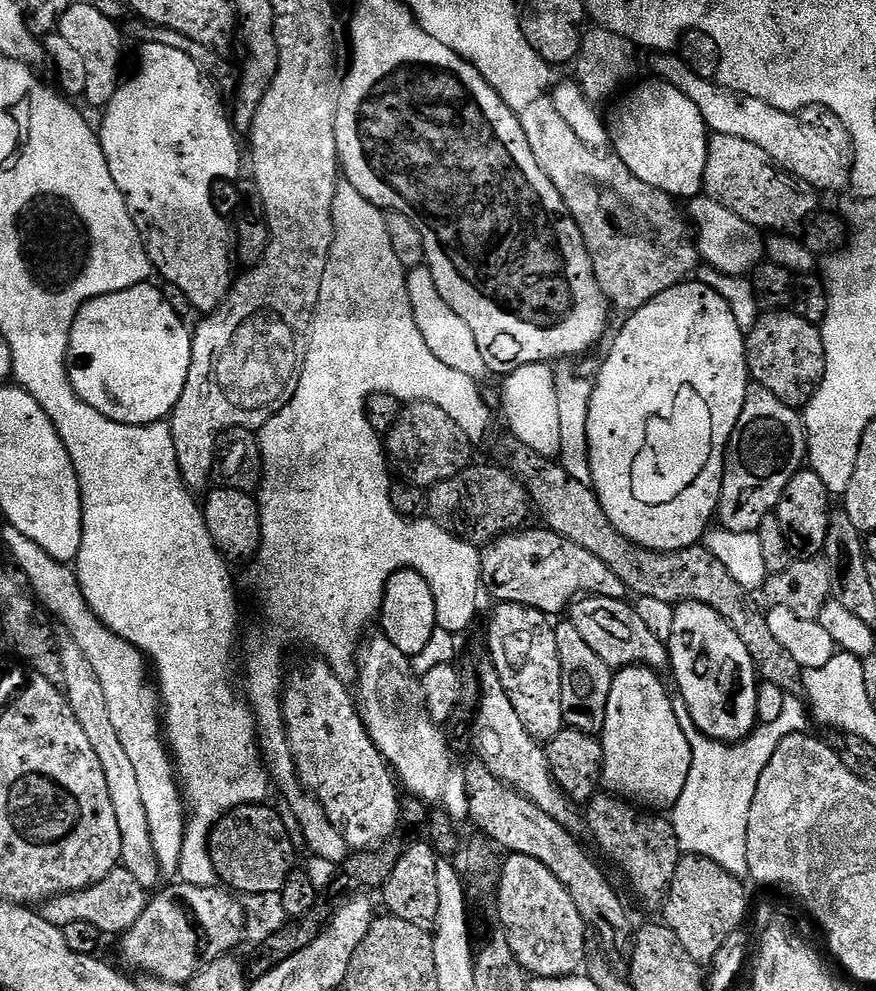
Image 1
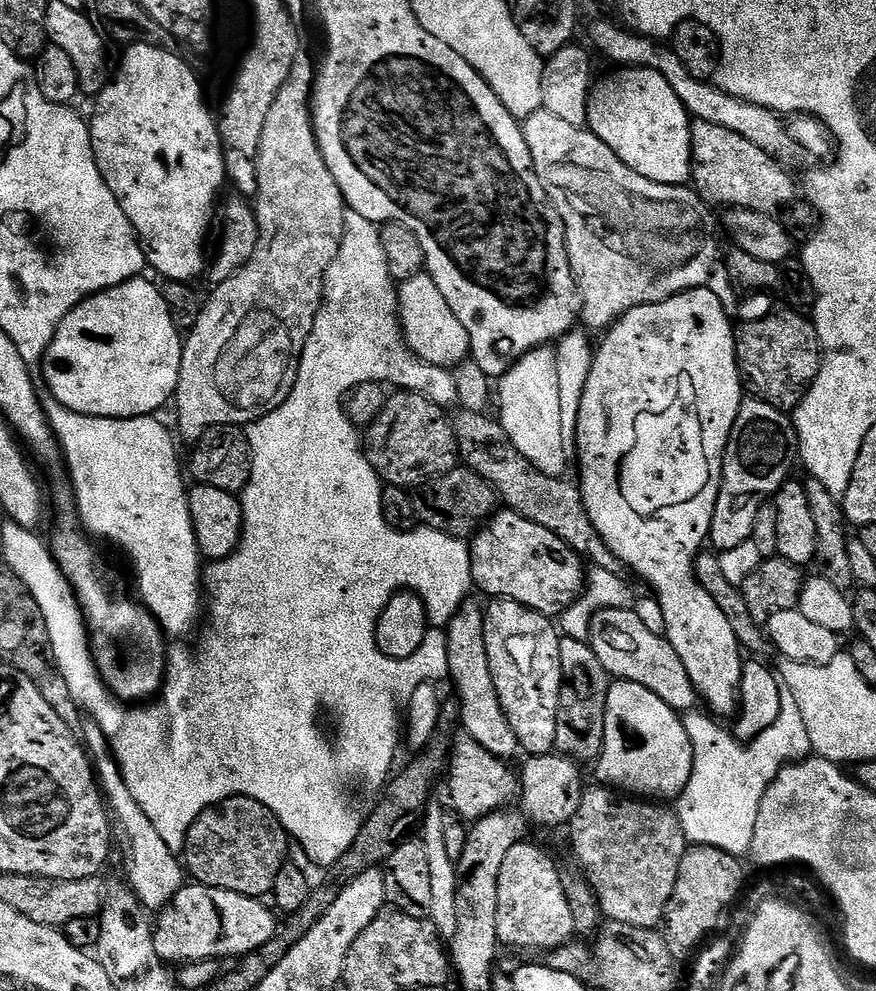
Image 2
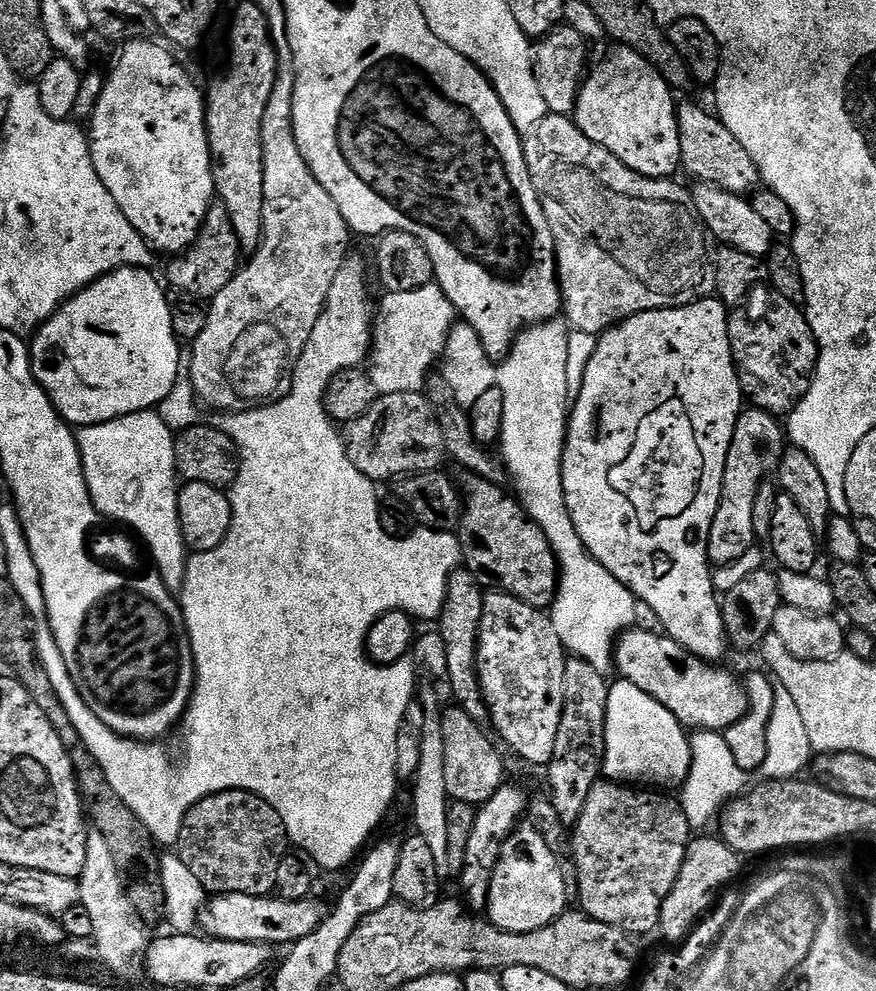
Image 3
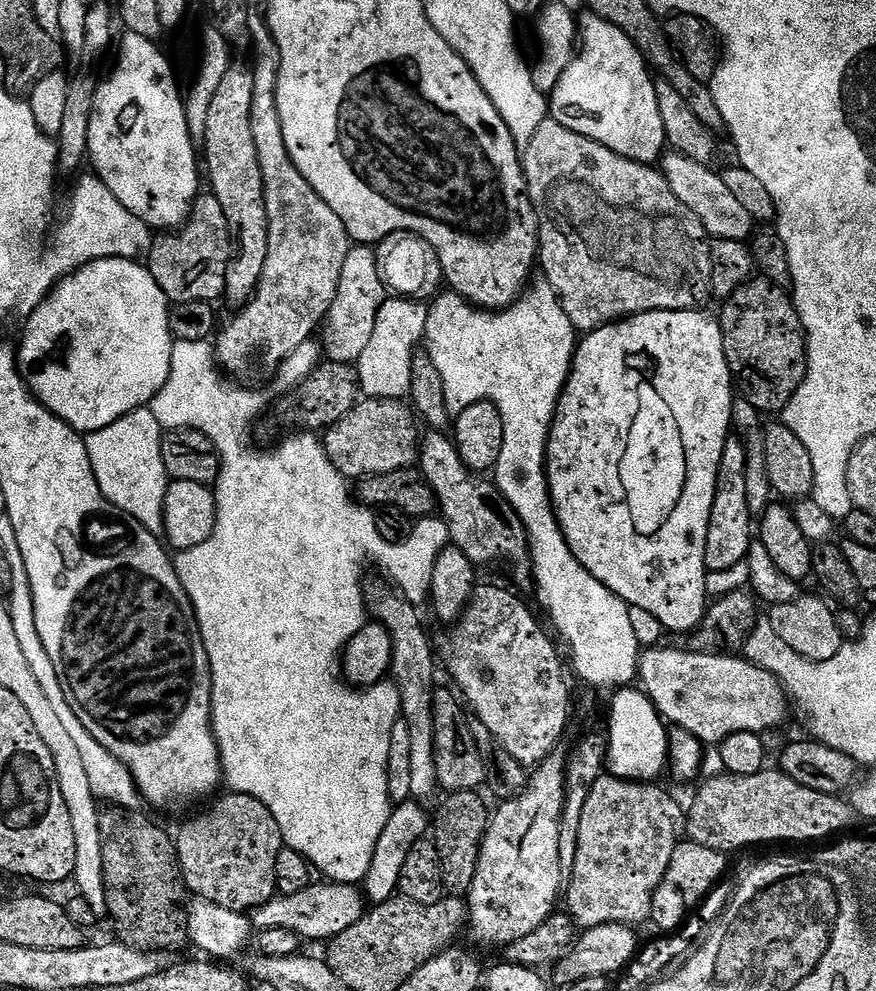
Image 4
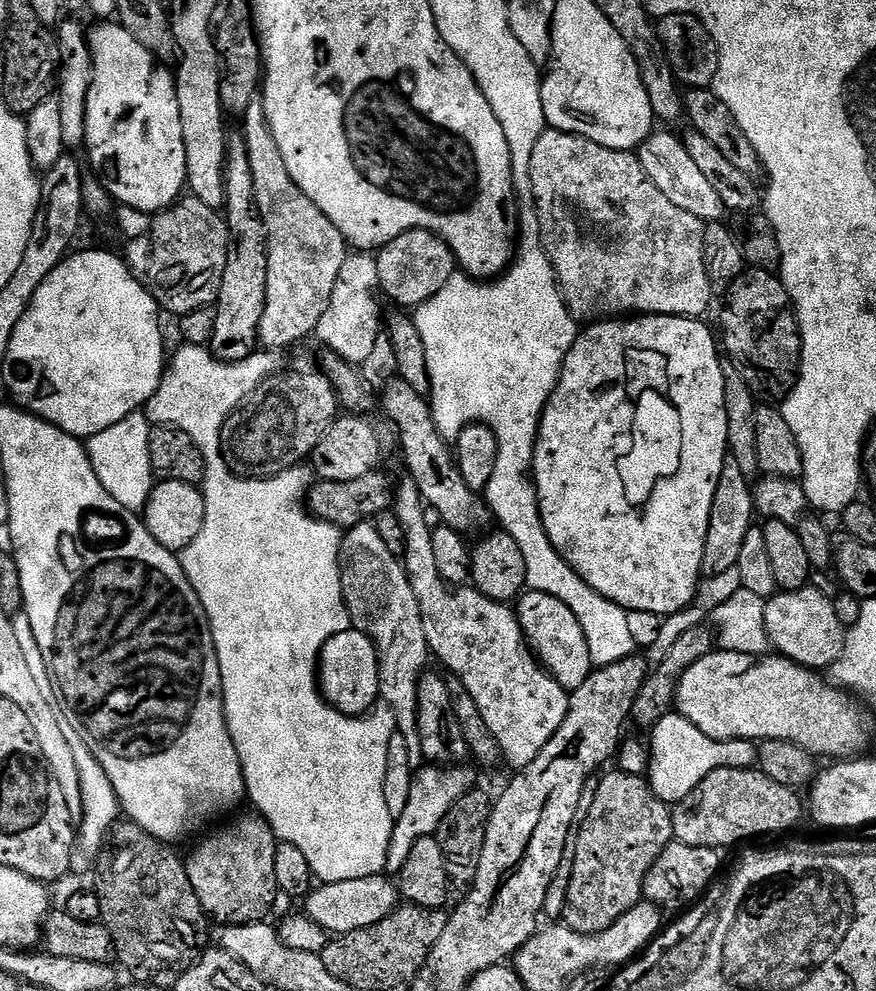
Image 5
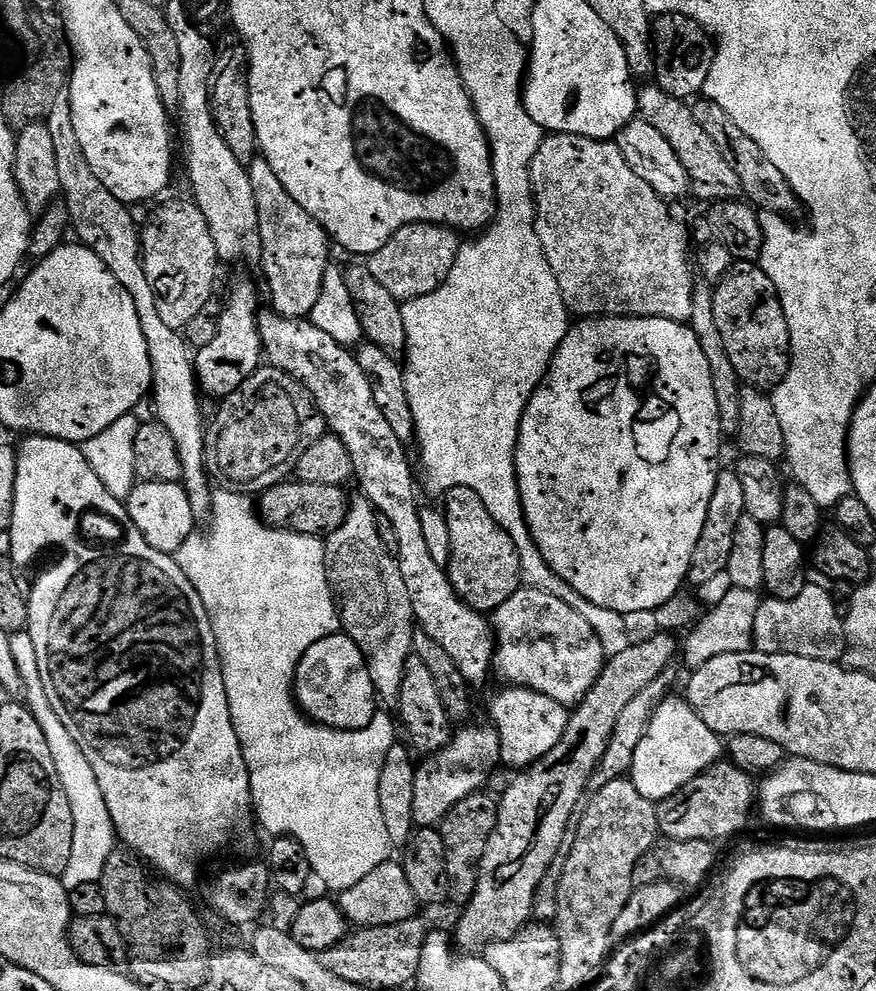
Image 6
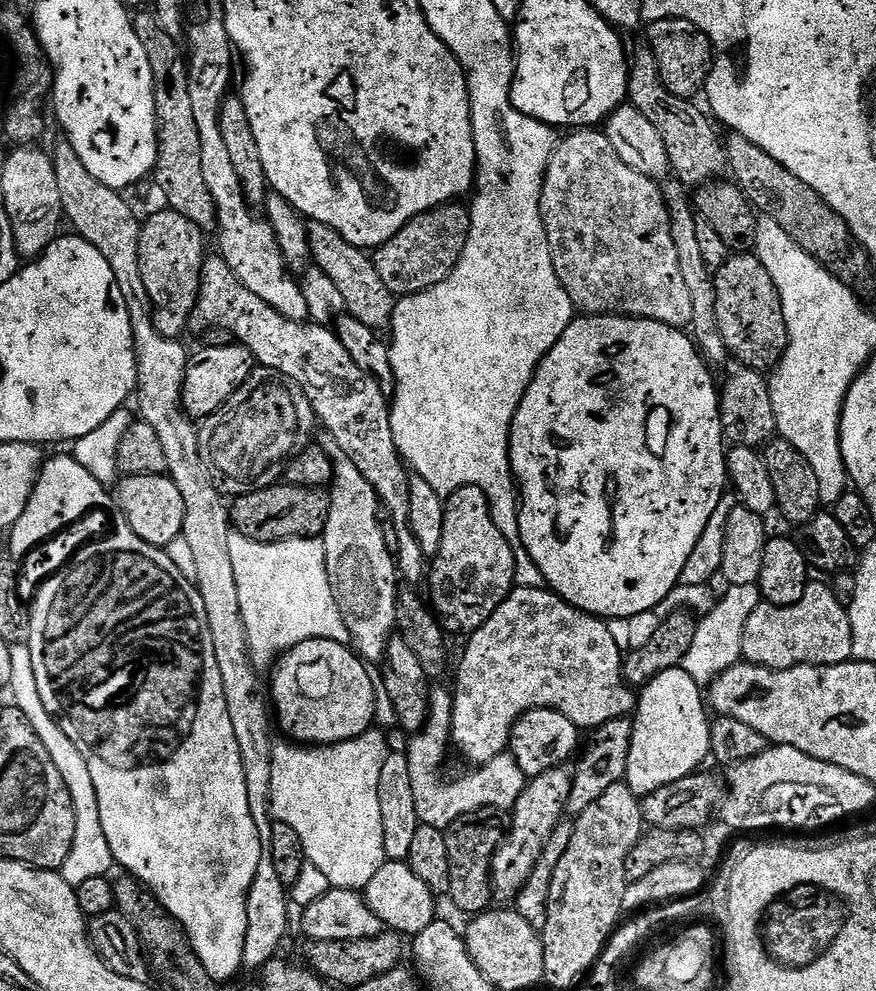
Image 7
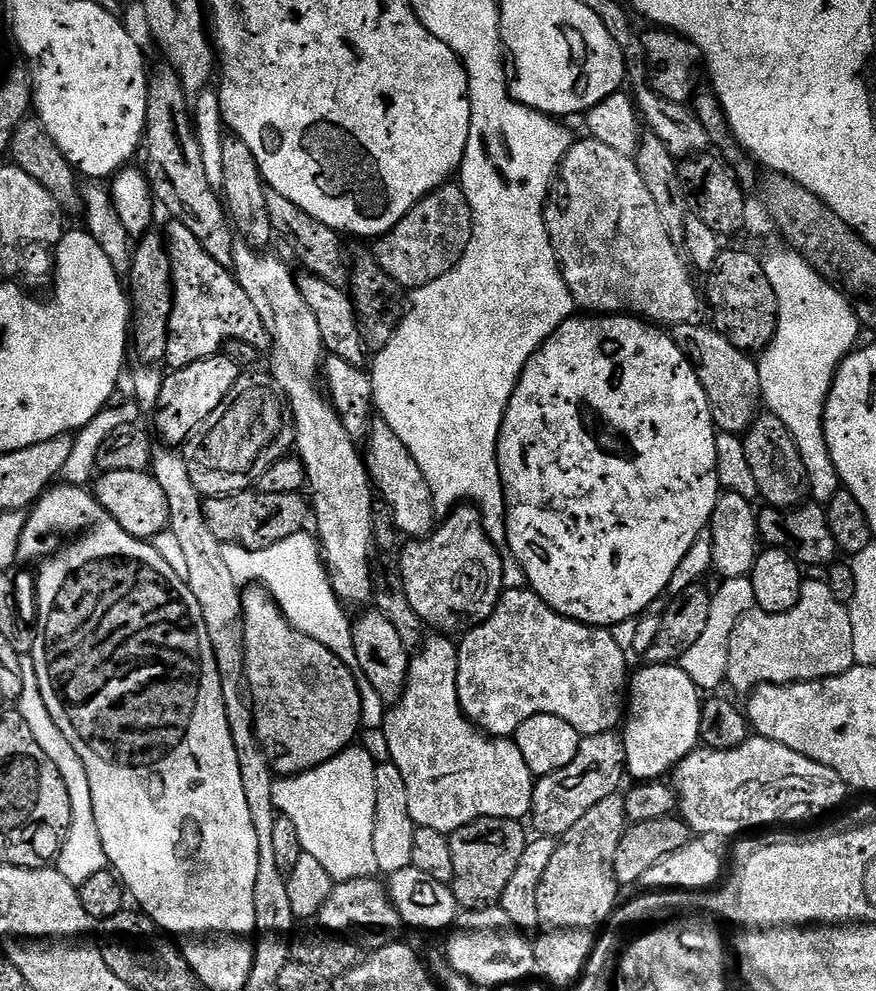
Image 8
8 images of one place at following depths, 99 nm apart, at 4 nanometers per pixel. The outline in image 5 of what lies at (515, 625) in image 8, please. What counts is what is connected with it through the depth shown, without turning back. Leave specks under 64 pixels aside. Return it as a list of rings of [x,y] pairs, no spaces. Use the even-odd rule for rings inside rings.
[[[528,590],[515,601],[514,611],[529,648],[535,652],[536,659],[545,670],[563,688],[571,690],[582,686],[582,682],[586,682],[588,675],[593,672],[594,665],[590,658],[590,646],[586,646],[586,634],[582,634],[582,626],[578,626],[574,610],[570,610],[566,602],[550,598],[550,594]],[[424,766],[413,775],[406,810],[402,810],[402,814],[395,817],[390,834],[390,846],[386,854],[386,869],[389,873],[399,874],[418,838],[435,836],[436,831],[440,829],[442,818],[446,818],[446,814],[450,812],[450,806],[454,806],[458,798],[462,798],[467,792],[477,787],[476,772],[468,767]]]

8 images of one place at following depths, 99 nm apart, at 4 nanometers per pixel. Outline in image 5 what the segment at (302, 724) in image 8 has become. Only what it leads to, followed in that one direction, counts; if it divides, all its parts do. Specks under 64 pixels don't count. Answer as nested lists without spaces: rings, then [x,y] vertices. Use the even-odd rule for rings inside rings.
[[[354,627],[342,634],[334,634],[320,651],[318,683],[324,699],[343,716],[362,716],[377,707],[380,700],[378,654],[374,642]]]

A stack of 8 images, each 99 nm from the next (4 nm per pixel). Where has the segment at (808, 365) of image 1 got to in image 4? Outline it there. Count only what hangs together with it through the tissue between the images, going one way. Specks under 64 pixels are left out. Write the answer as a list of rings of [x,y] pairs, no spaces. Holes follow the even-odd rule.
[[[751,278],[721,308],[718,319],[735,391],[761,414],[783,413],[808,372],[808,338],[791,295],[774,282]]]

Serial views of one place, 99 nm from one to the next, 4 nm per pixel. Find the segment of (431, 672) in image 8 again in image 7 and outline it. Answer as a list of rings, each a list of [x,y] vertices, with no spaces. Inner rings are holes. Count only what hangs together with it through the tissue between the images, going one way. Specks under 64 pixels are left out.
[[[431,689],[428,698],[428,723],[411,737],[406,747],[410,764],[410,783],[414,785],[414,806],[421,824],[448,829],[456,820],[471,816],[483,808],[510,810],[524,793],[526,778],[518,762],[510,754],[494,758],[490,762],[473,767],[472,772],[457,780],[444,780],[444,759],[452,744],[452,692],[449,689]]]

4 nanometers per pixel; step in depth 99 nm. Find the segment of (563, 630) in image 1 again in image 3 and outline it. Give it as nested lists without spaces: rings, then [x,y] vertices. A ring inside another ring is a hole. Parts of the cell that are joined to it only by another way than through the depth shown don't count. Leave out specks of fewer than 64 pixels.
[[[576,657],[567,659],[566,673],[563,674],[563,710],[562,719],[558,726],[557,741],[554,744],[554,758],[546,766],[548,772],[548,793],[553,806],[558,813],[560,822],[567,827],[575,827],[581,816],[582,807],[586,804],[590,790],[599,783],[603,773],[603,759],[605,754],[605,707],[608,705],[609,683],[603,673],[595,670],[594,666]]]

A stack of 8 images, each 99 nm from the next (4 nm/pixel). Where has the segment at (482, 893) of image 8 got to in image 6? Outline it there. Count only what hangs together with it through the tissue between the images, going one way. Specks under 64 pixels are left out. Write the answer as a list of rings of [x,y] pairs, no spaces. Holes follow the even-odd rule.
[[[487,791],[476,792],[470,798],[462,798],[451,808],[438,827],[442,843],[446,846],[446,878],[448,879],[448,900],[463,906],[471,900],[480,881],[480,863],[486,854],[490,834],[494,834],[498,822],[500,805],[497,797],[487,796]]]

